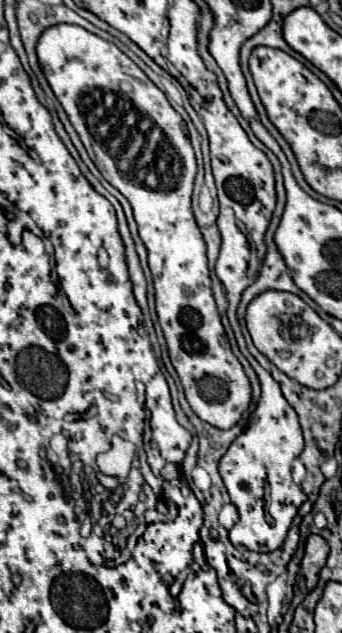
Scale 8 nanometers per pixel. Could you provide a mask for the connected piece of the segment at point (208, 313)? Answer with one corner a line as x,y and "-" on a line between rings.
64,23
64,25
52,25
52,29
44,29
40,41
36,43
36,55
46,81
50,83
56,99
64,107
90,159
94,161
102,177
110,185
114,185
134,209
134,219
138,223
140,237
148,249
148,265
156,289
158,323
164,331
170,361
180,377
180,383
184,387
192,411
202,421
218,429
230,429
248,409
252,399
252,389
240,361
230,349
228,337
220,323
220,315
216,311
210,277
208,277
206,245
190,207
192,185
196,175
196,157
190,139
184,133
182,117
172,109
166,95
144,75
144,71
128,55
124,55
114,43
104,41
102,37
86,31
80,25

